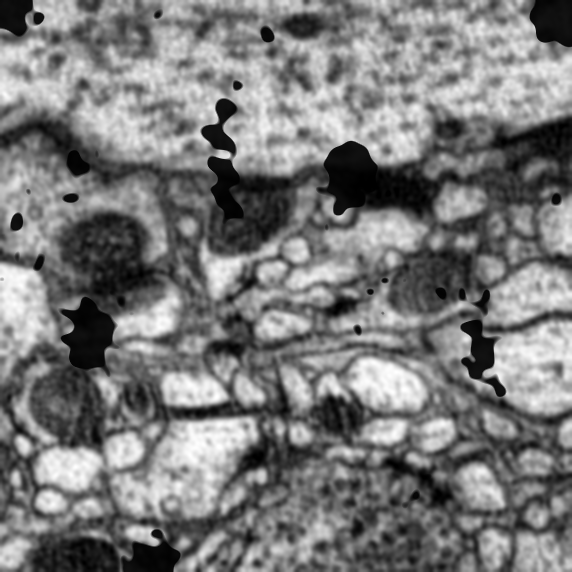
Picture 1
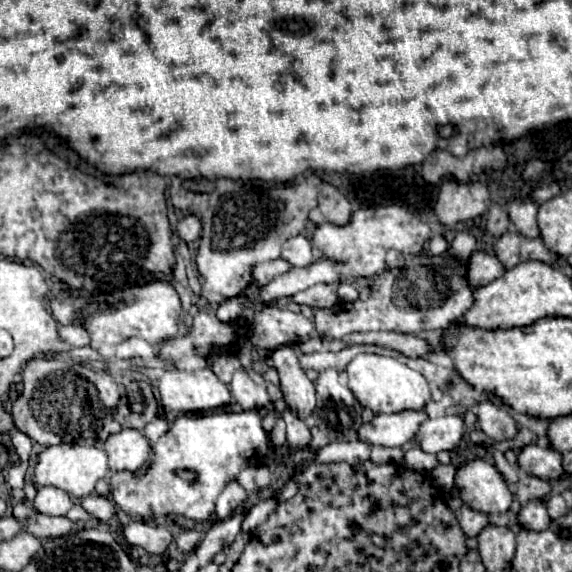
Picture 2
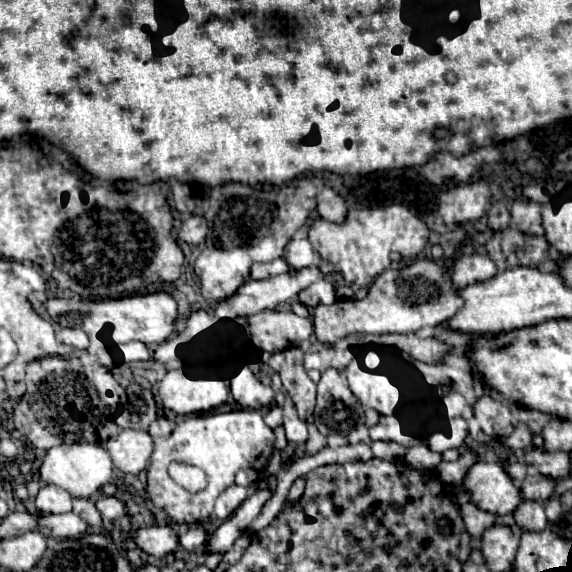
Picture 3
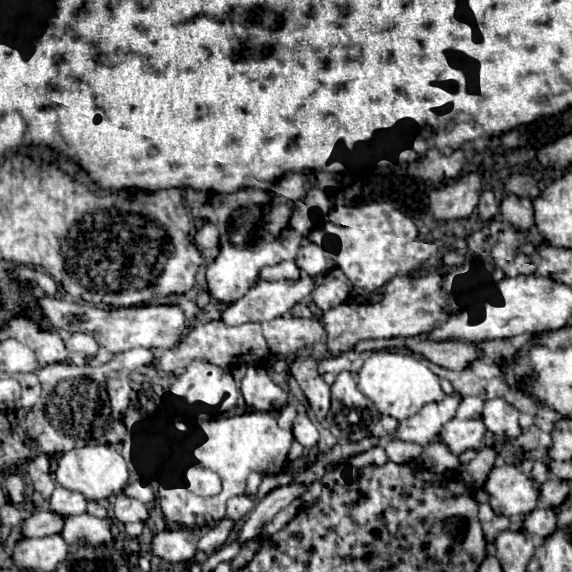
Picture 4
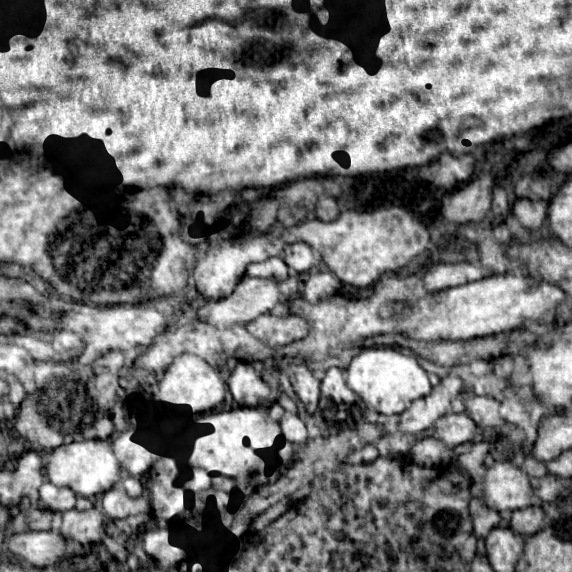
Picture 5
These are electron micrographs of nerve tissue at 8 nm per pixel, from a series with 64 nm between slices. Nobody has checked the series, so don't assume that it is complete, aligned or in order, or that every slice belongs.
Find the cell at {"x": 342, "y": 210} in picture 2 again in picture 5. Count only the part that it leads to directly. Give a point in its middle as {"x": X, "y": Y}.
{"x": 326, "y": 211}

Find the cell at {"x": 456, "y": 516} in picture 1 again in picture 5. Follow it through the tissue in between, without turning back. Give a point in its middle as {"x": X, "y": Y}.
{"x": 486, "y": 520}

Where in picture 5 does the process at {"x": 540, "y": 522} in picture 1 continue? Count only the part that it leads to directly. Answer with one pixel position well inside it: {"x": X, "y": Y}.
{"x": 526, "y": 523}

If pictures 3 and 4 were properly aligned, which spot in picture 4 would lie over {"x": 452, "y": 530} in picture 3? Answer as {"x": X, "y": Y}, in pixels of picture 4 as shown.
{"x": 464, "y": 534}

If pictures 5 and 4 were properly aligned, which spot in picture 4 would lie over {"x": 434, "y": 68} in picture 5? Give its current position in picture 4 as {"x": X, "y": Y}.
{"x": 422, "y": 64}

